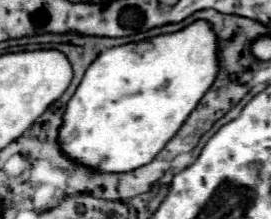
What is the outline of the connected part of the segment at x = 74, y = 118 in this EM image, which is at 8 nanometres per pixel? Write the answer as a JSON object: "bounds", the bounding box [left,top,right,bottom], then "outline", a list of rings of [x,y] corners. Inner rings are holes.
{"bounds":[59,20,219,172],"outline":[[[195,20],[179,32],[103,50],[87,68],[79,88],[67,104],[59,130],[59,144],[65,156],[101,172],[131,172],[149,164],[195,110],[203,94],[215,82],[217,72],[219,48],[215,48],[215,30],[207,20]]]}

